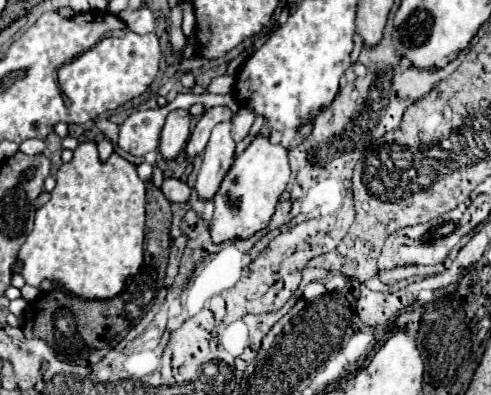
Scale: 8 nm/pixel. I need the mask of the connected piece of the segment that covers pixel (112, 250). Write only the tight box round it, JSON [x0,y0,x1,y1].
[18,142,146,300]

